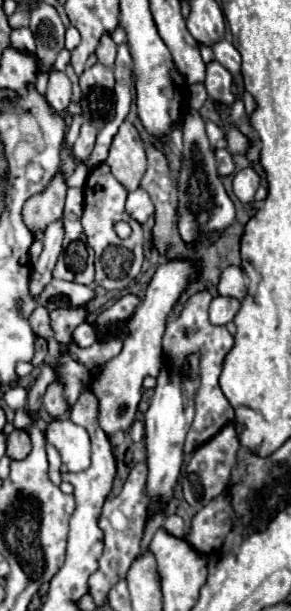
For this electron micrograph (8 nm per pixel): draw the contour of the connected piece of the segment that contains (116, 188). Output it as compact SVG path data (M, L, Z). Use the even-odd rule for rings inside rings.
M106 163L98 165L90 171L86 185L84 185L84 213L82 213L82 229L88 237L88 245L94 249L98 257L96 265L96 285L104 289L126 289L128 283L140 273L144 261L144 233L138 221L134 221L126 209L126 195L128 191L116 181L110 167ZM116 221L128 221L132 225L132 235L128 239L120 239L114 233Z

